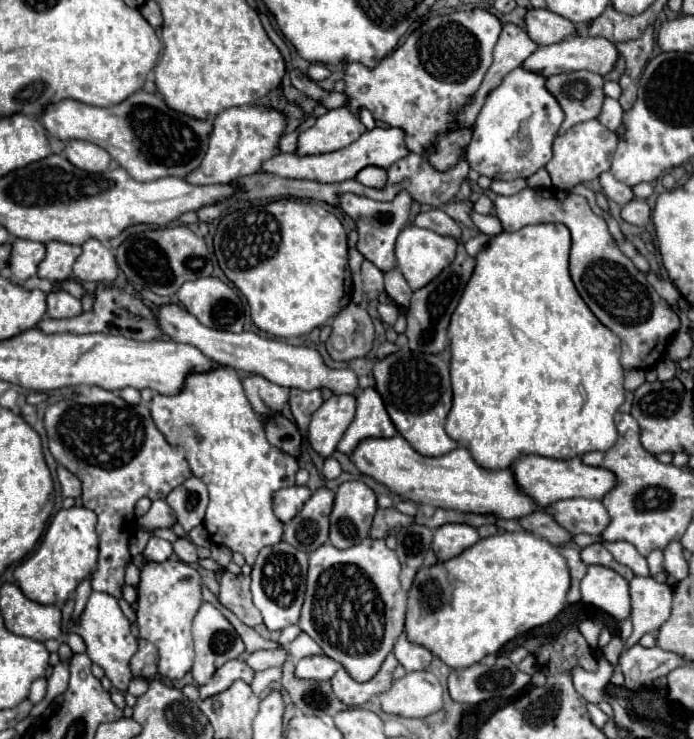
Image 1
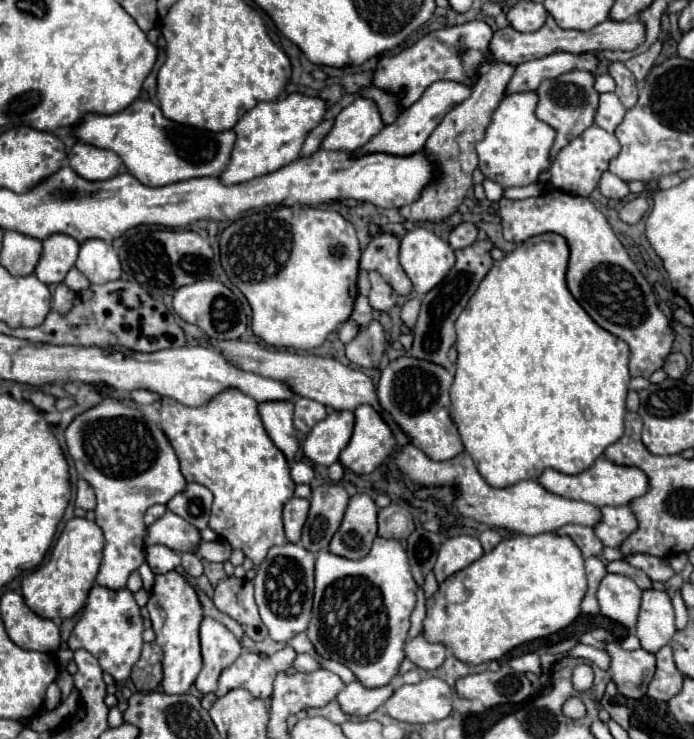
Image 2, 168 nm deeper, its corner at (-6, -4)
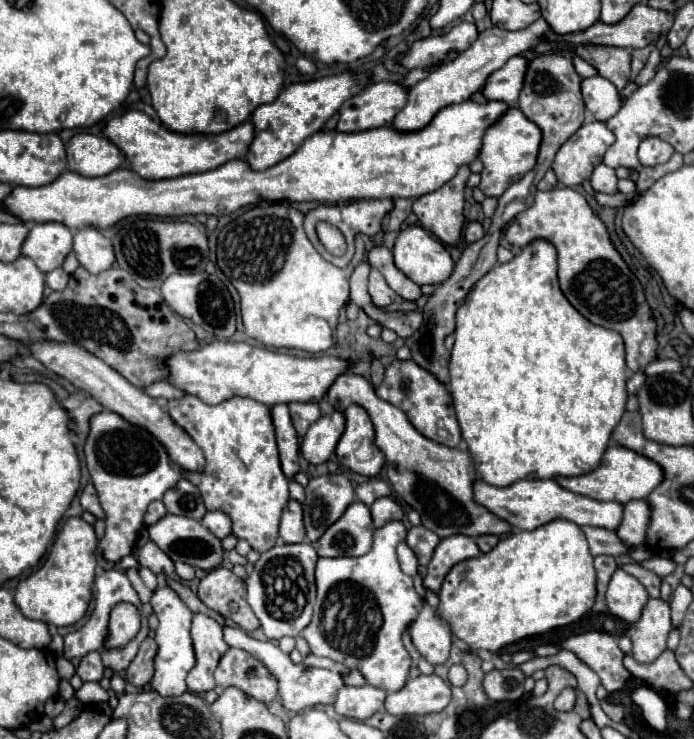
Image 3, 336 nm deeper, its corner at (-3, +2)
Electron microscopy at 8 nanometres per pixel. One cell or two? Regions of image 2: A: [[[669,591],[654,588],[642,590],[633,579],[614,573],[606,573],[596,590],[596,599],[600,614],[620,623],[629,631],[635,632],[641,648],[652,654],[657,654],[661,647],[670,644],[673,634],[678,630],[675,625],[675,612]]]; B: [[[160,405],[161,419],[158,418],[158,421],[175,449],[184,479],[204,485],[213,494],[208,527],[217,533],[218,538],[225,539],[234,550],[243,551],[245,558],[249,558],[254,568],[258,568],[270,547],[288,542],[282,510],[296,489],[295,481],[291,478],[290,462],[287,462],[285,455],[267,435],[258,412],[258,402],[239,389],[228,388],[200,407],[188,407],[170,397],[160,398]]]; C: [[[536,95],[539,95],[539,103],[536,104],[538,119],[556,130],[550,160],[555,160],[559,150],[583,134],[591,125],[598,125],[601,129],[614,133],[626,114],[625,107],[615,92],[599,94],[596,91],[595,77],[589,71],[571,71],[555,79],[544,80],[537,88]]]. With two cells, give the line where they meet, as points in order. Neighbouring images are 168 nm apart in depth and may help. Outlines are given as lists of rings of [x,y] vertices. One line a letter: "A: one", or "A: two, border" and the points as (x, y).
A: two, border (642, 590), (639, 611), (634, 631)
B: one
C: two, border (600, 94), (594, 115), (594, 123)

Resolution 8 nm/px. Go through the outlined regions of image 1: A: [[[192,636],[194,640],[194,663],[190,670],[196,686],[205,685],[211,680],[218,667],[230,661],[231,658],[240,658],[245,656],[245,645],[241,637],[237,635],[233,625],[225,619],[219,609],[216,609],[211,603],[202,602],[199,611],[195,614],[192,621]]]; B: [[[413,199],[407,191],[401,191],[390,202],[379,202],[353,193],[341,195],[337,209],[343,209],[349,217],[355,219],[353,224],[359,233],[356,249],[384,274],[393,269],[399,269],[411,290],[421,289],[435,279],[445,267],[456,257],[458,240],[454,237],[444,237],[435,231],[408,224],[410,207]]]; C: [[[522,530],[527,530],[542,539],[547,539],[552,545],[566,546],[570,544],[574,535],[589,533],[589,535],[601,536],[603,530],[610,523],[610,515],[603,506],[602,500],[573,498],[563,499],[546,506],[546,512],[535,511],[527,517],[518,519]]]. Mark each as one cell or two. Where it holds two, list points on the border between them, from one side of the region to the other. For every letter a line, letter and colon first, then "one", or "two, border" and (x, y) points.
A: one
B: two, border (407, 223), (398, 233), (394, 243), (396, 267)
C: two, border (546, 512), (560, 524), (573, 535)

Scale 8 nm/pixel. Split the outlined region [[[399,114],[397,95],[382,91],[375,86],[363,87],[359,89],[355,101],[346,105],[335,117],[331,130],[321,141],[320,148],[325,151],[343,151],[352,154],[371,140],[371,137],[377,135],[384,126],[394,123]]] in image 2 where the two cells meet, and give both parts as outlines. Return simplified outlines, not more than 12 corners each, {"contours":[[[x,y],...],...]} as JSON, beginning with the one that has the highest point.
{"contours":[[[378,87],[358,96],[374,101],[384,126],[400,114],[398,97]],[[357,96],[321,141],[354,153],[383,129],[374,101]]]}

